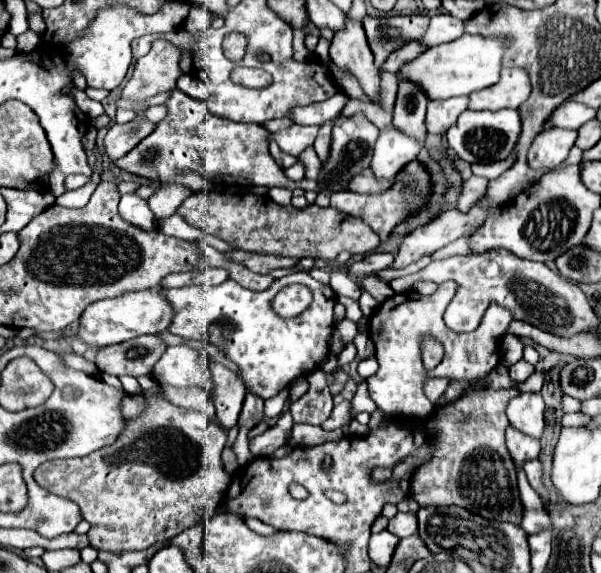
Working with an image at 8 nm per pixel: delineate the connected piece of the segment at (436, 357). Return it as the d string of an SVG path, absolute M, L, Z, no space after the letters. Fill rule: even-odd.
M427 336L427 338L421 342L421 356L423 356L425 368L429 368L429 370L435 368L435 366L443 360L443 346L441 346L441 342Z

